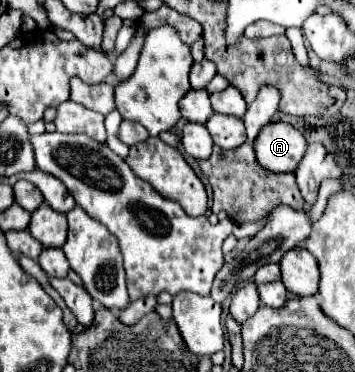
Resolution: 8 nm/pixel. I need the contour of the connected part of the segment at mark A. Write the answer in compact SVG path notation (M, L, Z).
M270 122L254 140L256 160L270 172L294 172L306 152L304 136L284 122Z

